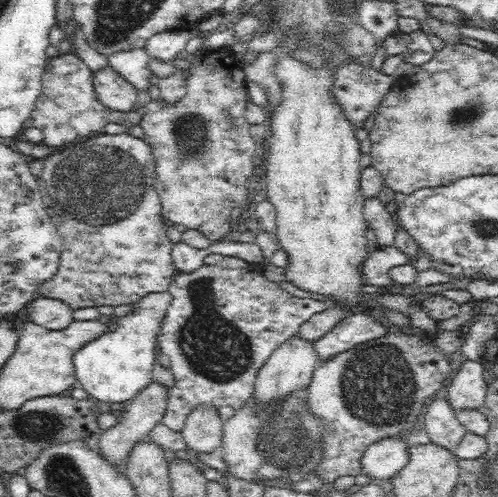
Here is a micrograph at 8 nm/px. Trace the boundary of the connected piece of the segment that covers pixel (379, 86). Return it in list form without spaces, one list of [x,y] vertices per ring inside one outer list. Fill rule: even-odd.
[[[348,60],[348,62],[340,64],[338,70],[334,72],[335,84],[331,96],[337,104],[340,104],[344,115],[350,120],[353,128],[360,128],[389,94],[395,80],[394,75],[387,75],[382,71],[376,71],[371,66],[363,66],[355,60]]]

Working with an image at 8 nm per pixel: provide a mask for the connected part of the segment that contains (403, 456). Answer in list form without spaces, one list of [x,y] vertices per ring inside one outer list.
[[[407,435],[386,437],[370,444],[362,454],[362,474],[390,480],[408,462]]]

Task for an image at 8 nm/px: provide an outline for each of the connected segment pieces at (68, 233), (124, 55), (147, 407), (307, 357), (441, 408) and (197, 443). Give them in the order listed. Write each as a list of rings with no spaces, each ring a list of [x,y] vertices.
[[[128,132],[90,136],[64,152],[48,155],[44,160],[42,178],[44,181],[37,180],[42,203],[54,209],[51,220],[60,232],[64,246],[58,274],[40,285],[38,296],[60,298],[76,310],[134,304],[151,292],[168,290],[178,271],[171,257],[173,243],[167,236],[172,224],[161,216],[161,200],[154,188],[155,157],[144,139]]]
[[[133,48],[131,51],[115,52],[108,58],[109,65],[122,75],[138,92],[146,91],[150,86],[152,69],[149,67],[148,51]]]
[[[152,381],[126,403],[123,415],[118,422],[109,429],[103,430],[99,440],[97,450],[108,463],[112,463],[118,468],[125,468],[132,447],[137,442],[148,438],[147,435],[150,434],[152,428],[161,422],[167,408],[166,398],[168,398],[168,387]]]
[[[294,335],[286,342],[280,344],[278,348],[275,348],[270,358],[265,362],[264,367],[260,368],[258,375],[256,375],[254,392],[252,392],[251,398],[253,398],[253,402],[258,403],[258,405],[267,405],[278,399],[286,398],[294,391],[306,387],[319,364],[318,353],[314,349],[314,342]]]
[[[443,393],[438,394],[428,404],[423,429],[427,432],[430,442],[454,451],[467,431],[456,418],[456,414]]]
[[[206,405],[194,408],[180,432],[194,453],[216,453],[220,449],[223,436],[223,424],[218,409]]]

